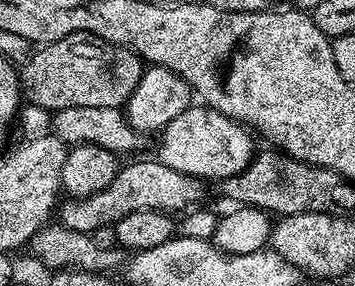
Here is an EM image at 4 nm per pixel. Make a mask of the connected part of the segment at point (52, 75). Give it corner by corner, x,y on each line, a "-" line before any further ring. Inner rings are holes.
82,31
32,50
19,71
19,82
22,98
27,103
52,113
73,105
122,108
133,89
137,89
144,70
144,60
131,48

